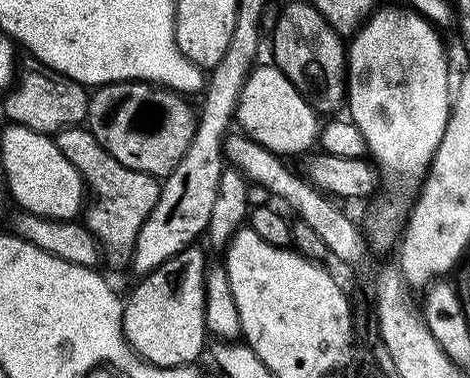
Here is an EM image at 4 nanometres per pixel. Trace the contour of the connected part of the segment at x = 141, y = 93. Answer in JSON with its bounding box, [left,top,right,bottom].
[86,81,196,179]

